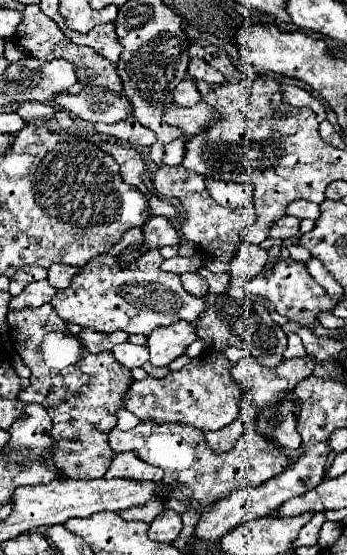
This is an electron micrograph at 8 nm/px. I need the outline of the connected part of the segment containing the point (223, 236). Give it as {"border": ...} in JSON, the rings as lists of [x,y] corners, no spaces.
{"border":[[[165,166],[153,174],[153,186],[159,194],[177,198],[185,208],[185,216],[181,222],[181,236],[193,242],[197,248],[203,248],[209,256],[219,260],[231,260],[233,252],[241,244],[241,232],[245,226],[251,226],[257,216],[247,208],[225,208],[219,206],[205,188],[205,178],[183,168],[183,166]]]}

